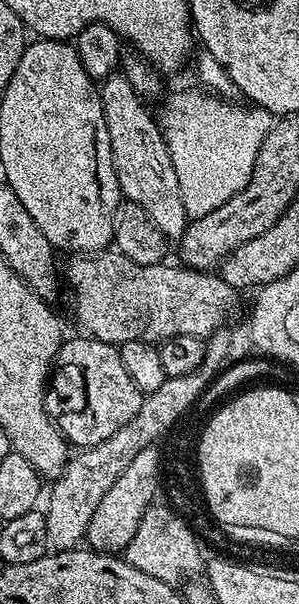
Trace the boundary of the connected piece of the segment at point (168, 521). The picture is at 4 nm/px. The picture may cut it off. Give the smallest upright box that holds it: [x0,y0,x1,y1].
[124,505,204,585]

